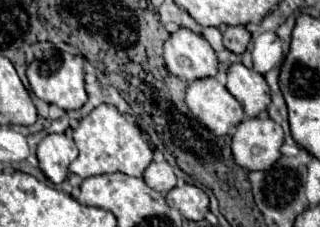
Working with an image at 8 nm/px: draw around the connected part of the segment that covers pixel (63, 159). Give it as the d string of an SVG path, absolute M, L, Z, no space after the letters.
M72 133L49 134L38 145L40 171L52 181L62 183L68 177L68 165L78 157L78 149L72 141Z

